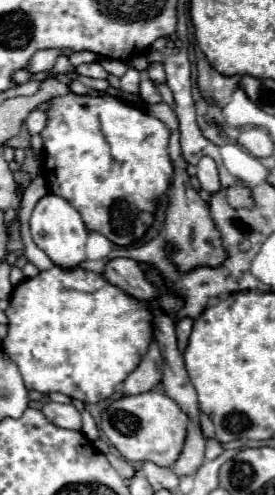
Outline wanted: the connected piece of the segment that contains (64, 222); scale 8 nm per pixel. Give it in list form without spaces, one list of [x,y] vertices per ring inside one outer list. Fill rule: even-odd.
[[[48,193],[36,203],[30,217],[30,233],[32,233],[34,243],[52,259],[52,263],[64,269],[76,267],[78,263],[86,259],[86,251],[84,251],[86,235],[88,235],[86,225],[80,219],[80,213],[64,197]]]

